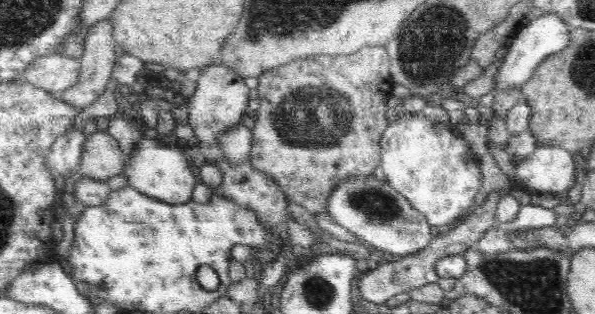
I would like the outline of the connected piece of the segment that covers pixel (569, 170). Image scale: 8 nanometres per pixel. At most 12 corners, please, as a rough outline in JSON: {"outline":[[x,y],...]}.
{"outline":[[537,147],[516,167],[517,188],[563,192],[576,184],[573,155]]}

